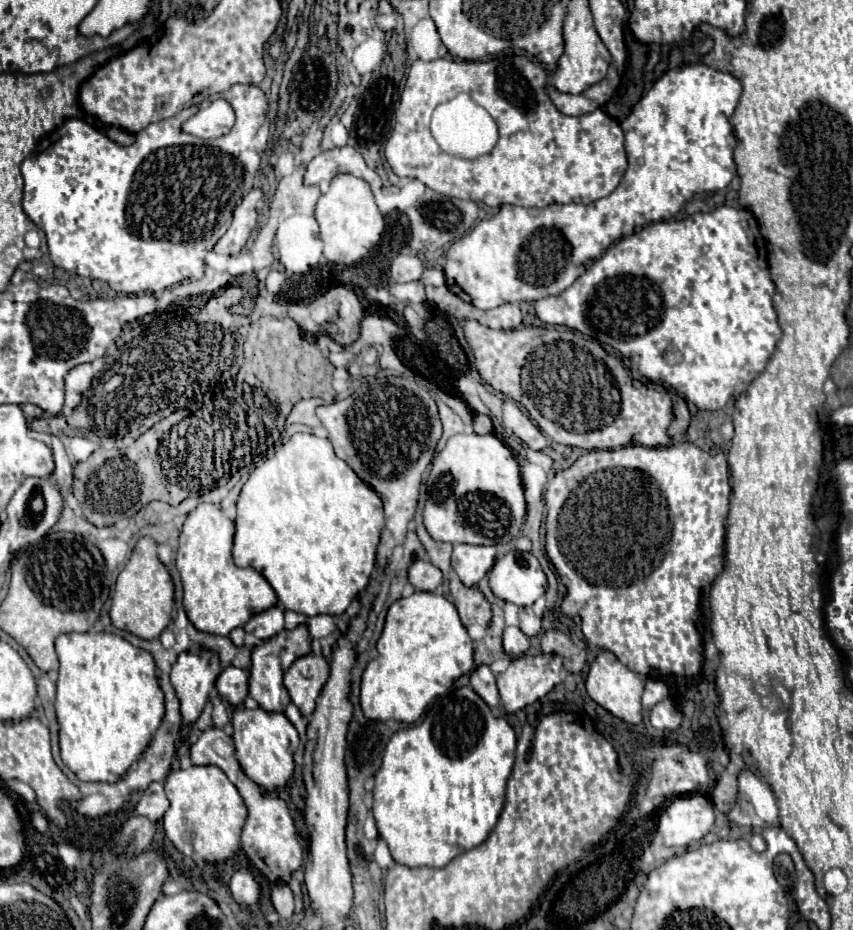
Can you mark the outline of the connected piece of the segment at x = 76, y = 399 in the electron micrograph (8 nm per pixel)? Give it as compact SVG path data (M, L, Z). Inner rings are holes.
M80 364L72 368L66 376L66 406L76 408L82 400L82 392L90 388L90 382L94 378L94 370L90 364Z

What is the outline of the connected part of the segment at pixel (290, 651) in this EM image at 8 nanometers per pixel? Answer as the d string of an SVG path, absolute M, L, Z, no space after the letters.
M298 624L294 630L282 630L252 650L250 694L260 708L268 712L284 712L286 704L290 702L290 696L282 684L282 676L300 656L308 656L308 654L312 654L312 636L306 624Z

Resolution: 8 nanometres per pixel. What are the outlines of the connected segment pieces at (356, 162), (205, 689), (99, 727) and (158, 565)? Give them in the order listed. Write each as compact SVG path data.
M352 146L332 148L332 150L318 154L306 168L304 184L318 186L320 182L330 182L338 174L360 176L362 180L366 180L370 184L372 192L380 192L380 188L382 188L378 174L366 166L364 158Z
M204 648L200 654L188 650L178 656L170 680L180 698L184 722L194 722L200 716L218 674L220 658L214 650Z
M108 632L60 634L56 638L56 654L60 660L60 678L56 694L56 716L60 724L60 756L62 762L82 782L118 782L128 768L144 754L148 742L164 716L164 694L158 686L156 666L146 650L134 648L130 642Z
M142 536L130 556L130 562L116 580L110 620L120 630L126 630L144 640L154 640L170 624L172 602L174 602L174 584L166 566L156 556L156 542L148 536Z

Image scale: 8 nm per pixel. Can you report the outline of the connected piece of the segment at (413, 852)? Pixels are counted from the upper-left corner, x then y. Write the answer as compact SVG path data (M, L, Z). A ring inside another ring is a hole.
M470 686L438 698L420 722L398 730L386 746L382 768L374 776L372 815L364 825L364 838L374 842L374 854L378 840L384 840L398 864L444 868L454 856L482 844L502 812L514 750L516 734L512 726L504 718L494 718L486 702Z

